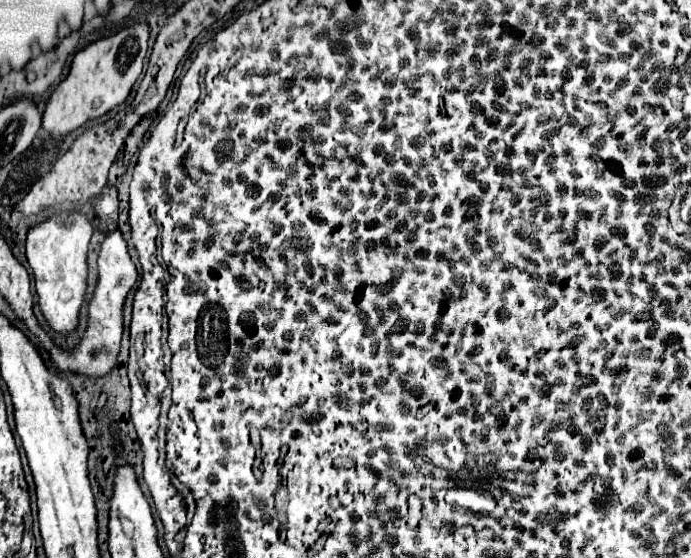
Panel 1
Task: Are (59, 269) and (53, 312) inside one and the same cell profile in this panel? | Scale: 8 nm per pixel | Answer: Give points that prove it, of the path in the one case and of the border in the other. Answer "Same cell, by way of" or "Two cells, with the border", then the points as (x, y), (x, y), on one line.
Same cell, by way of (50, 291)

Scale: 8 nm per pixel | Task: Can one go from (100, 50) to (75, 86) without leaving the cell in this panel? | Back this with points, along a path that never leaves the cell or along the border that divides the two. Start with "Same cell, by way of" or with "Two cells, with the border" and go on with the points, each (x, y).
Same cell, by way of (83, 68)

